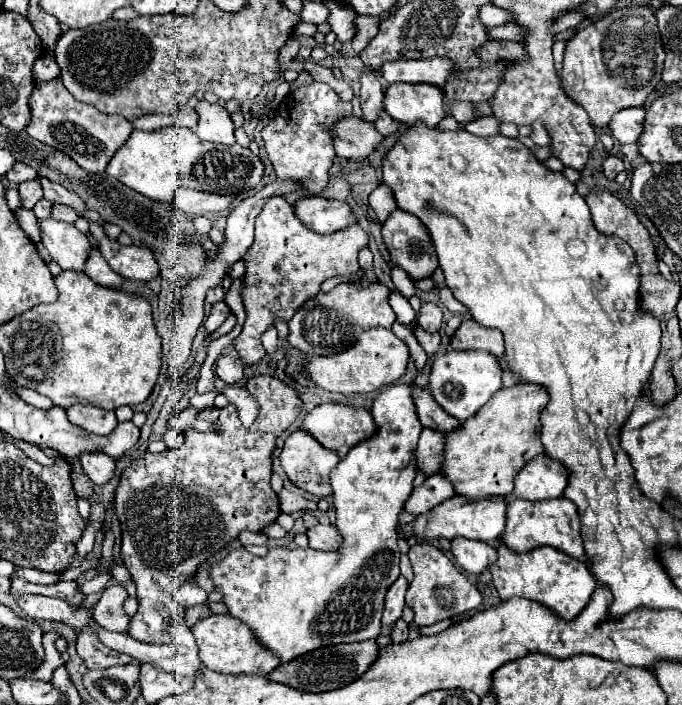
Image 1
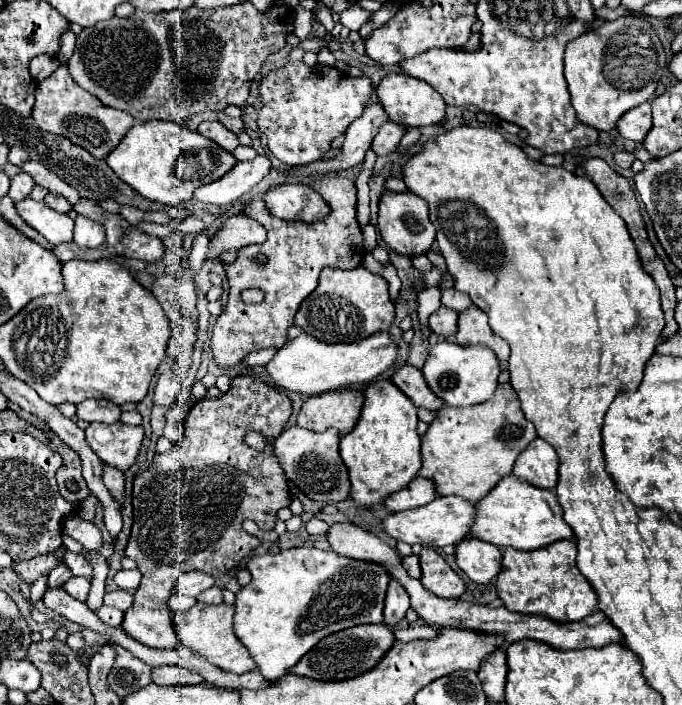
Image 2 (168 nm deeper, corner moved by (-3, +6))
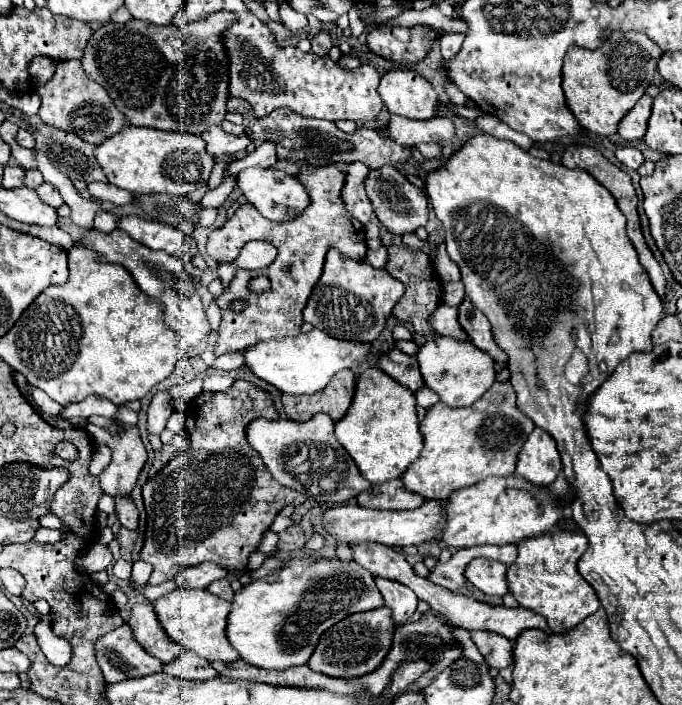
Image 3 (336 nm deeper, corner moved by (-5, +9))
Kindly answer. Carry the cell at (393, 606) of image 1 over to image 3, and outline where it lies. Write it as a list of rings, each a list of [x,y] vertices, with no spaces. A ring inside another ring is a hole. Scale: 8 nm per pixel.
[[[376,577],[376,585],[380,589],[380,593],[384,595],[386,607],[392,609],[392,619],[396,623],[406,623],[408,617],[416,611],[416,603],[418,597],[414,591],[410,591],[406,585],[390,581],[390,579],[382,579]]]

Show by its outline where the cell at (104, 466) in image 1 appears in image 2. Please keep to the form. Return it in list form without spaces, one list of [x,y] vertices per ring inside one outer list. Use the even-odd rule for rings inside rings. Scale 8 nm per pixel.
[[[104,466],[104,486],[110,490],[112,498],[122,508],[122,504],[124,504],[124,474],[120,470]]]

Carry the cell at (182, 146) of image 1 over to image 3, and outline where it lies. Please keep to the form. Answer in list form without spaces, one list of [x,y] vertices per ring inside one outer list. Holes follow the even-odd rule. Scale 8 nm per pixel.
[[[126,125],[116,137],[98,145],[94,155],[112,185],[138,195],[190,195],[206,185],[214,169],[214,157],[206,151],[206,143],[200,135],[160,131],[152,127]]]

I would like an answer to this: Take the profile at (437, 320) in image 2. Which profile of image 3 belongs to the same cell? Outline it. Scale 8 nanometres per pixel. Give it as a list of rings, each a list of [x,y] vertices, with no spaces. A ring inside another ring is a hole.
[[[440,303],[436,307],[436,311],[430,315],[430,325],[438,335],[448,335],[454,339],[468,339],[468,335],[464,333],[464,329],[458,323],[456,307],[448,307],[448,305]]]

